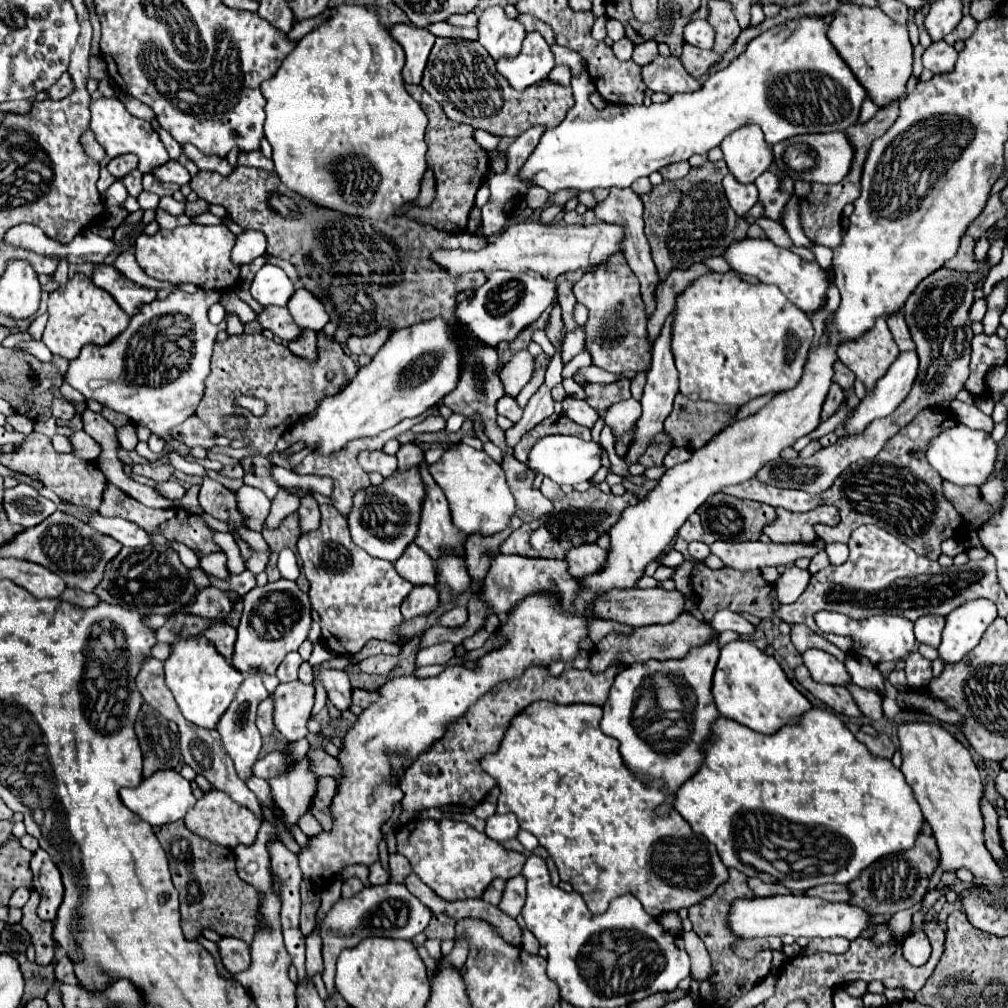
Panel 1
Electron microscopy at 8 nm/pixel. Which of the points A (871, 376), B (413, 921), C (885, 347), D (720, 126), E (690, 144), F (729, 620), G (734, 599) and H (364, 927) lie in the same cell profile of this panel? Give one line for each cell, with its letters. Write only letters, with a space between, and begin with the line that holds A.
A C
B H
D E
F
G

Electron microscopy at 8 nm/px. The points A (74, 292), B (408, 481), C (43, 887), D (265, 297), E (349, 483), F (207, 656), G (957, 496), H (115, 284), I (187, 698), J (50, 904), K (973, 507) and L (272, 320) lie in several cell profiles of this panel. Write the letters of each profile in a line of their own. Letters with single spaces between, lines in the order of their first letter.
A
B
C J
D
E
F I
G K
H
L

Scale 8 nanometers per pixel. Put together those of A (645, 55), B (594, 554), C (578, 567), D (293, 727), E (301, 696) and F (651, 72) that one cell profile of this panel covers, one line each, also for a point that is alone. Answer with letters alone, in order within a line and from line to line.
A
B C
D E
F

